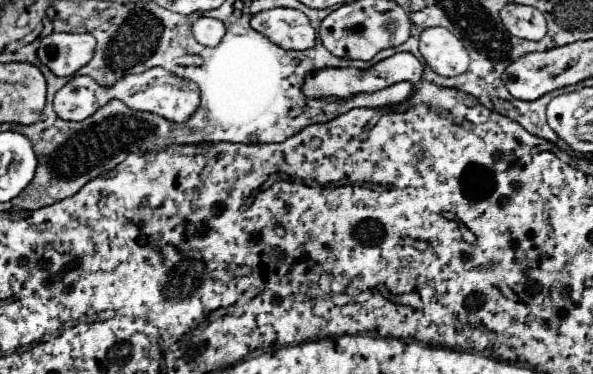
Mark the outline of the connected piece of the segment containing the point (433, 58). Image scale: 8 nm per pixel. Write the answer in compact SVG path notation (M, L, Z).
M441 26L421 32L419 50L425 62L441 76L459 76L469 66L469 54L463 42Z

